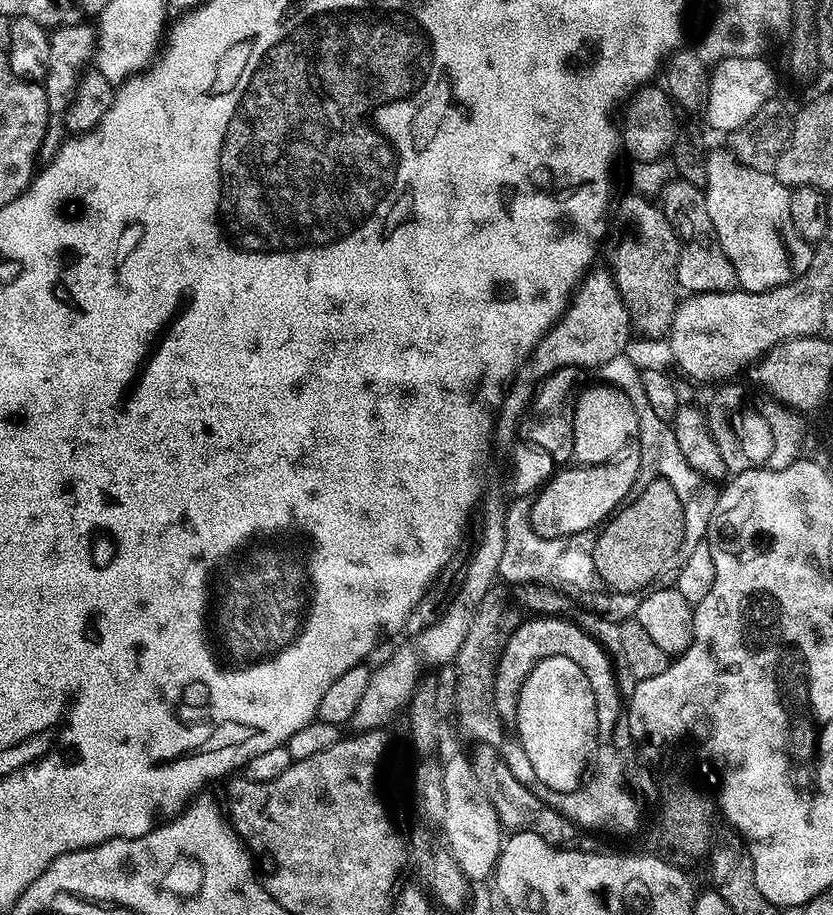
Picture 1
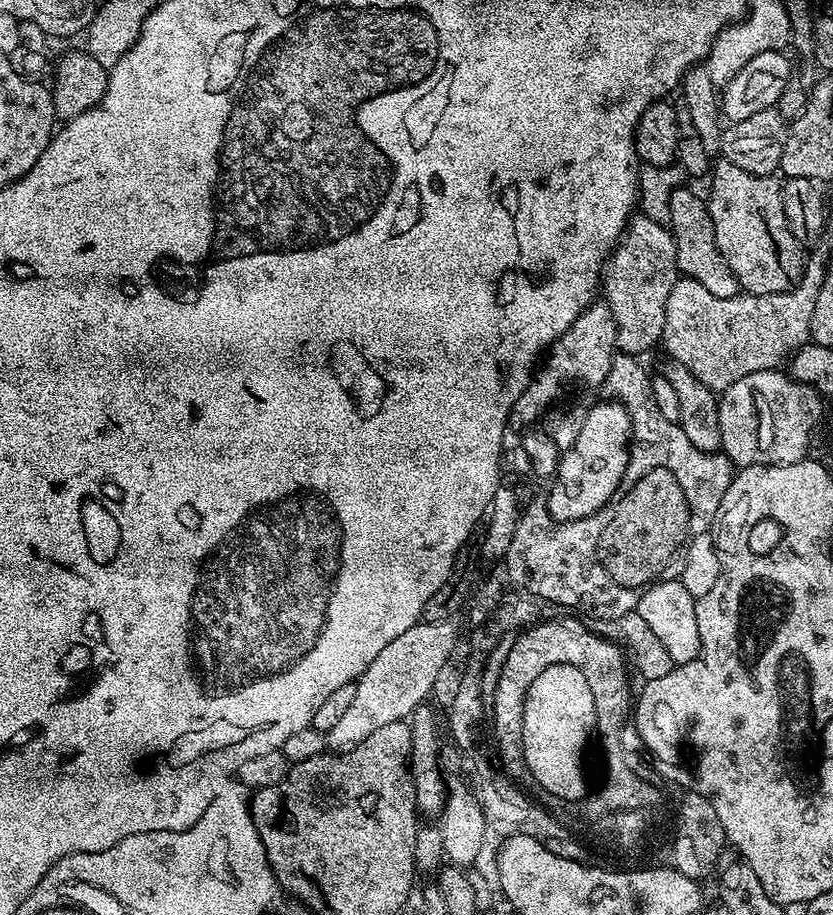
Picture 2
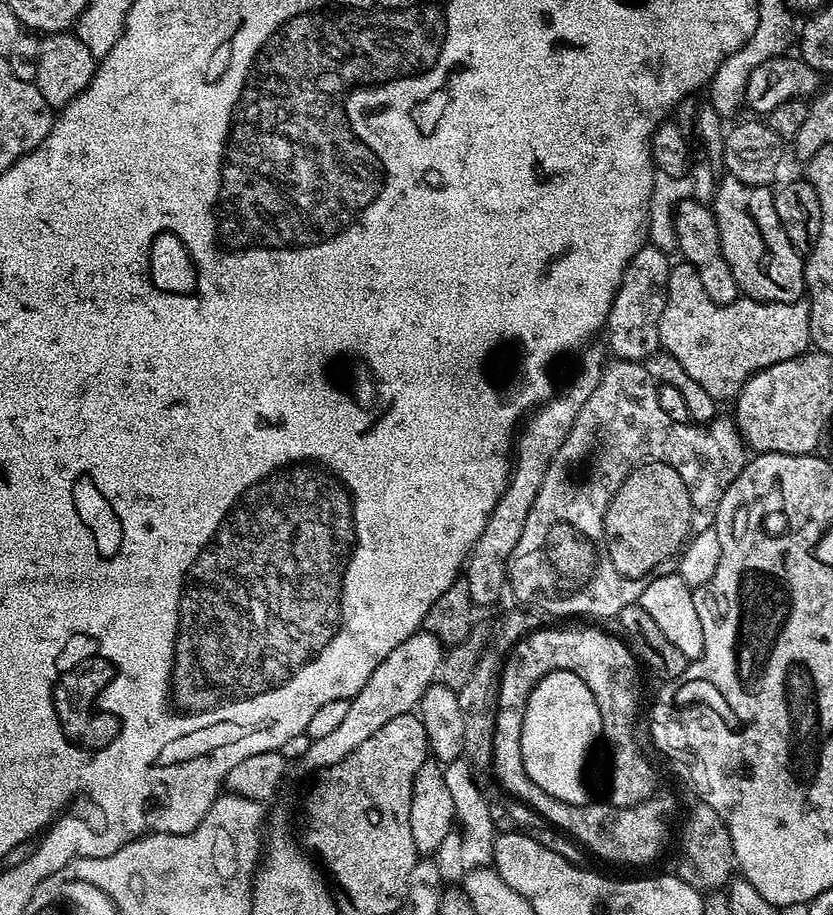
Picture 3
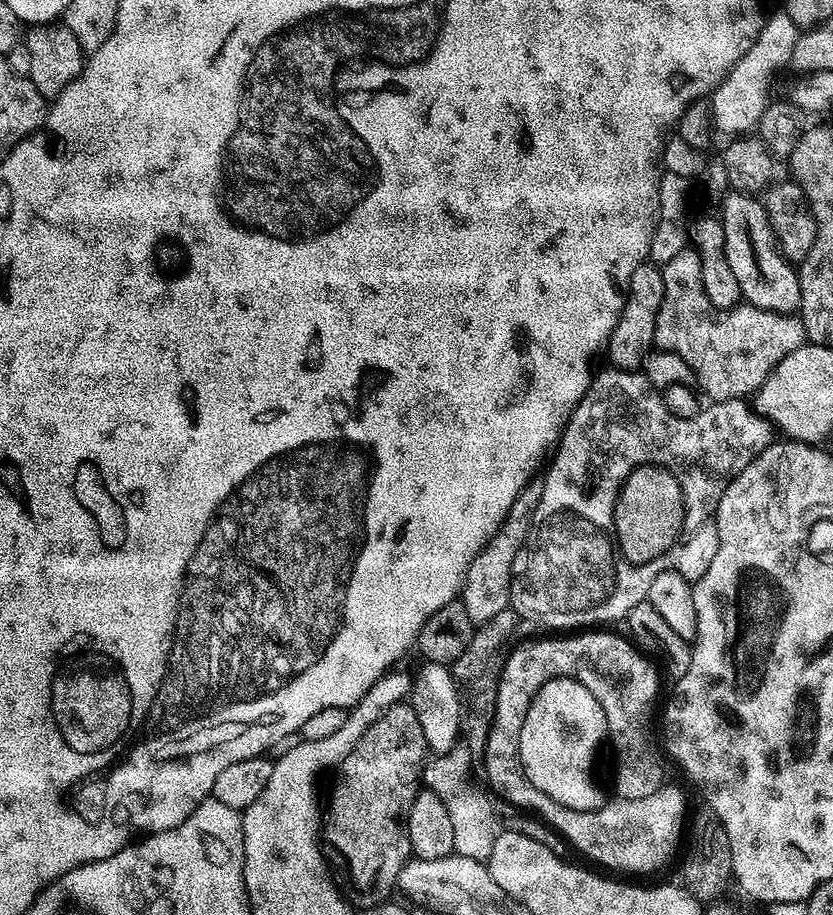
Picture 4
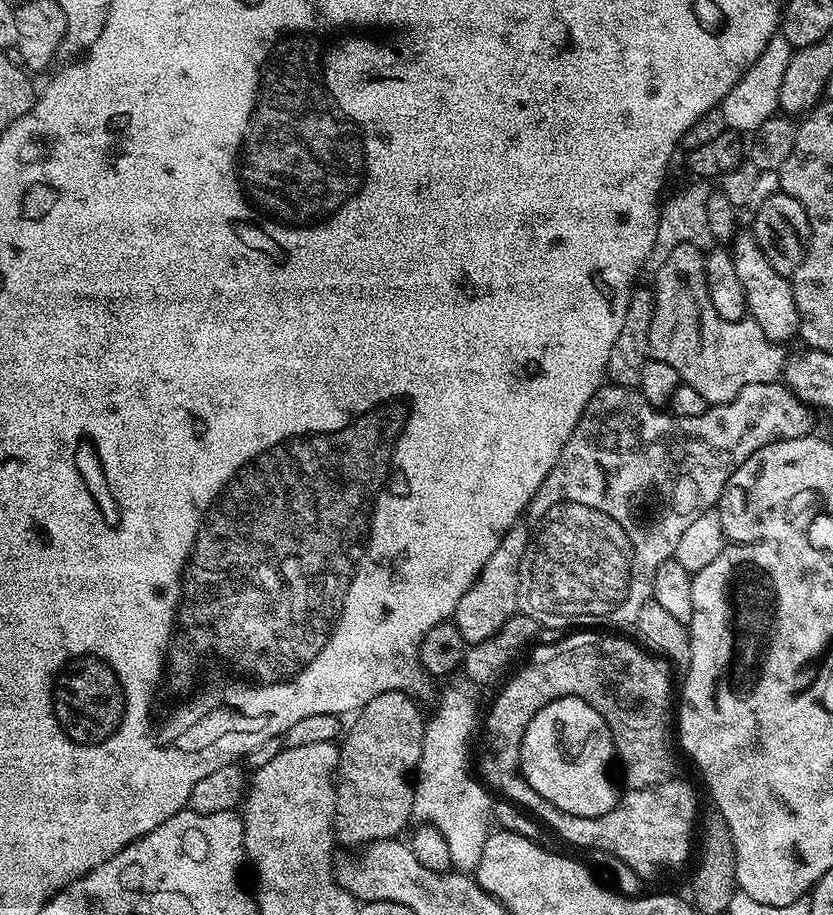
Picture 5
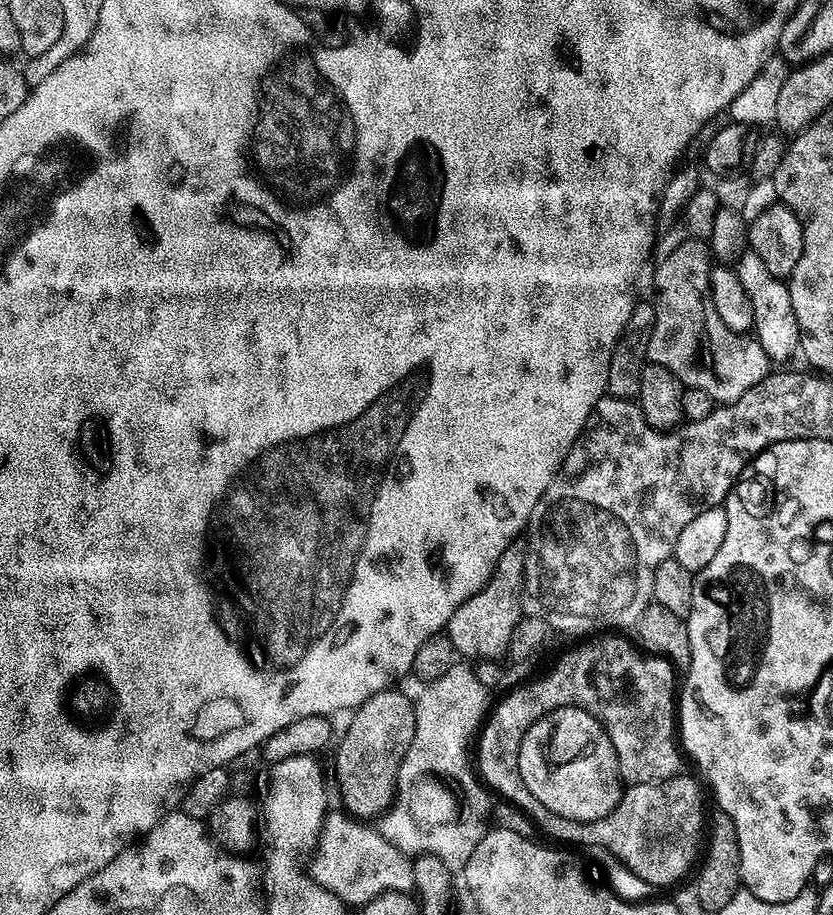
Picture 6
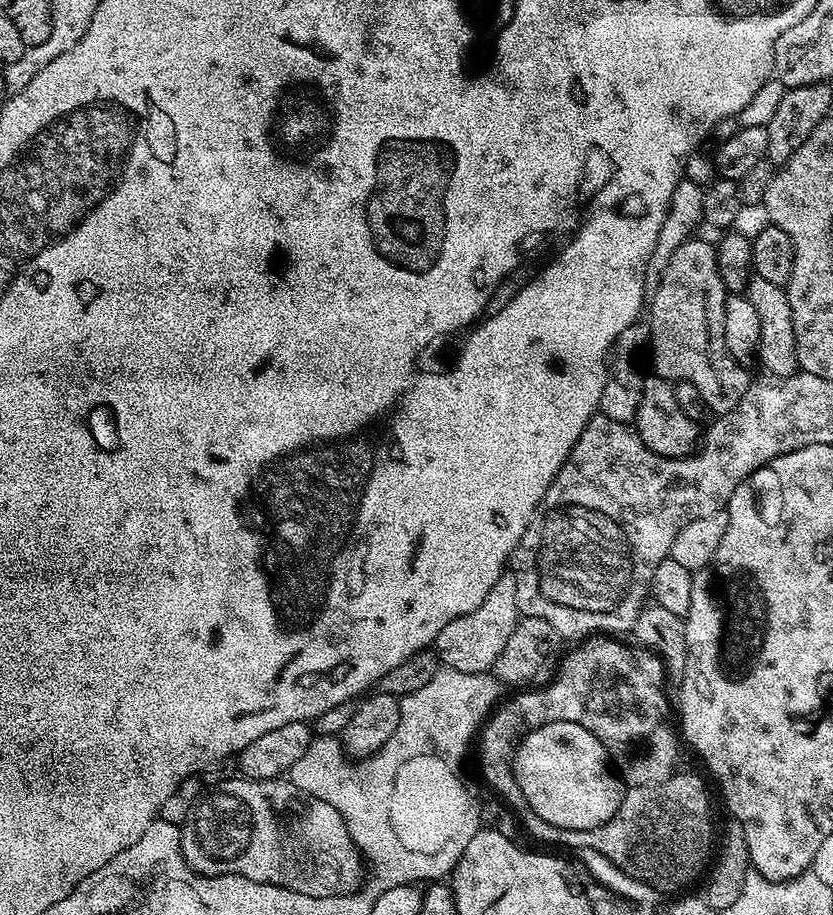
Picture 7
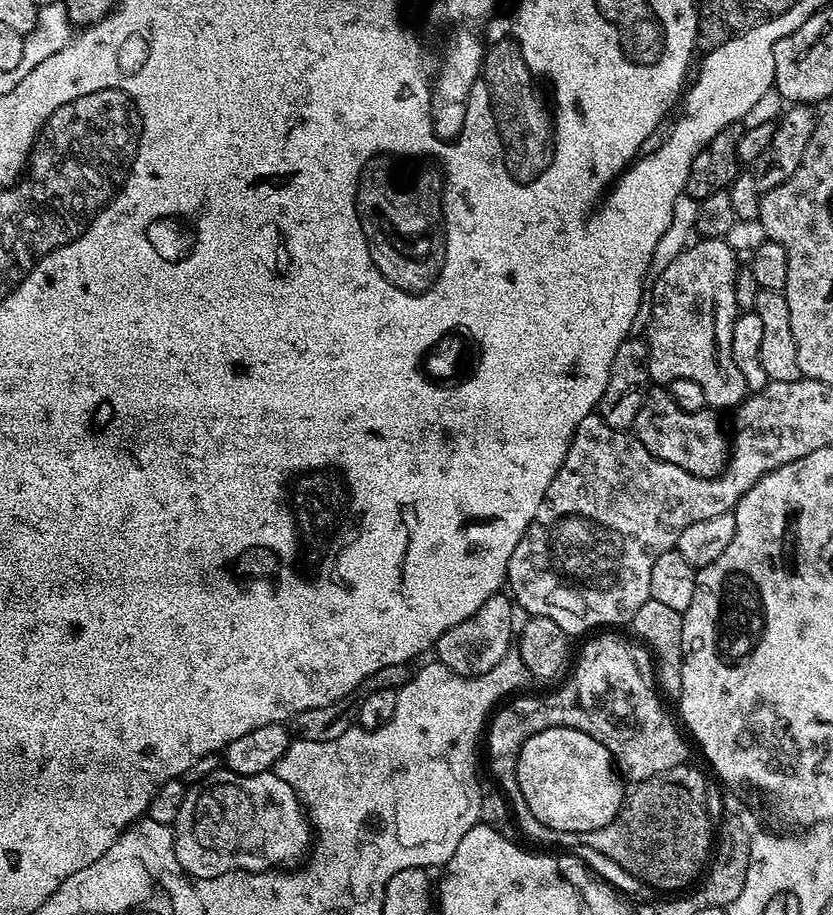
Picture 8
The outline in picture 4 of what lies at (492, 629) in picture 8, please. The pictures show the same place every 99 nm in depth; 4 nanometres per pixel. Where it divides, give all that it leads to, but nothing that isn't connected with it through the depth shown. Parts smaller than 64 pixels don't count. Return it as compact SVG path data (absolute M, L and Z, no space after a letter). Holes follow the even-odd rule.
M530 482L520 491L518 498L514 498L514 506L510 506L500 529L488 539L488 545L476 555L474 562L470 562L468 577L464 579L462 589L462 603L466 606L466 614L470 614L473 625L479 626L490 622L494 614L509 608L514 558L526 542L532 515L538 502L542 502L542 483Z

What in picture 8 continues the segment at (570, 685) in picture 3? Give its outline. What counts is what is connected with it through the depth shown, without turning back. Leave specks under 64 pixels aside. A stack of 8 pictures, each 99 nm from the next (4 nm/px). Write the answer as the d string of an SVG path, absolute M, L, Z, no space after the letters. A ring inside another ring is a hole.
M567 726L534 734L523 744L516 763L516 777L518 790L522 790L522 798L526 798L526 806L530 806L530 814L534 814L538 822L554 830L571 832L598 830L616 817L624 797L625 785L606 746L596 742L590 734Z

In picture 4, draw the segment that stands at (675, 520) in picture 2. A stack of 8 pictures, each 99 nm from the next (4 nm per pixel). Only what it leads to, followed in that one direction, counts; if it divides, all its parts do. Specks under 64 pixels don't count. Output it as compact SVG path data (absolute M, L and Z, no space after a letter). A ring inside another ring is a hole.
M645 468L636 472L628 485L620 488L620 497L616 500L614 510L614 526L619 555L625 556L632 564L645 564L651 560L661 559L675 549L684 532L684 495L678 486L678 478L674 474L664 475L655 469Z

